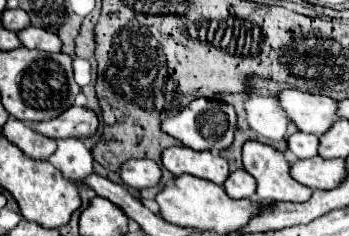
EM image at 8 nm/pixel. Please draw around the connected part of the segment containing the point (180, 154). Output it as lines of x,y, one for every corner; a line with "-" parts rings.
186,146
166,148
162,152
162,164
174,174
192,174
214,184
224,184
228,178
228,162
218,152
196,152

